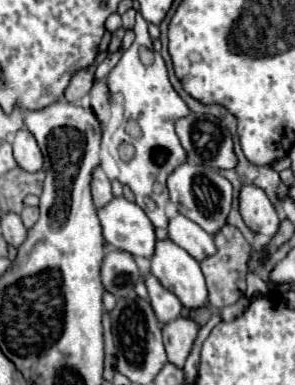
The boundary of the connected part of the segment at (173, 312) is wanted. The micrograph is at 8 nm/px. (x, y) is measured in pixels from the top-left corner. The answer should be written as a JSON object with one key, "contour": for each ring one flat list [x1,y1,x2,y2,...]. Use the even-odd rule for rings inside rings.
{"contour":[[147,273,147,275,143,277,143,281,145,281,145,285,147,285,149,301,151,301,151,307,153,307,155,315,157,315,157,319,159,319,161,323,169,323,169,321,177,319,177,317,181,315,181,309,183,309,179,297,175,297,171,291,167,291,167,289,159,283,159,279,153,277,151,273]]}

